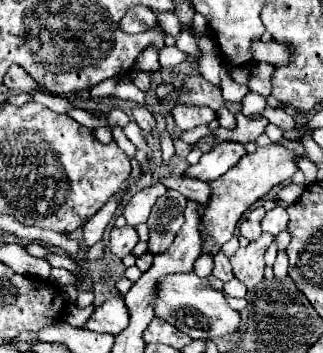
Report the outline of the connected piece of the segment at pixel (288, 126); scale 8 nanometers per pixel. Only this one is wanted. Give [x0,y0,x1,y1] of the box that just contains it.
[263,106,297,132]

